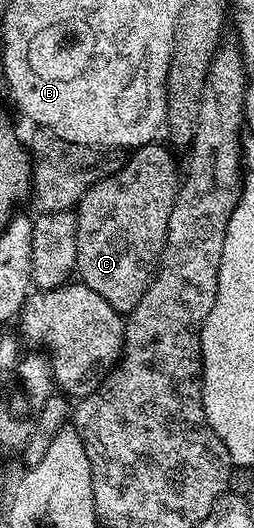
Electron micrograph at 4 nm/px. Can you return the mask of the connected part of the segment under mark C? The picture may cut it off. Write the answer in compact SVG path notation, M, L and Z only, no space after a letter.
M154 141L136 148L132 152L130 159L126 158L121 164L121 169L114 175L108 175L105 179L100 179L96 185L85 190L85 195L77 202L75 214L77 217L77 269L76 274L79 276L80 282L87 285L87 289L95 289L95 293L99 293L99 297L103 297L103 301L107 301L107 305L111 305L111 309L127 313L131 309L135 309L135 305L139 305L139 297L143 297L143 293L149 288L149 280L155 274L155 268L161 257L161 250L165 244L167 237L167 221L171 221L171 209L175 205L175 197L177 196L177 188L179 186L179 163L173 160L174 152L168 146L160 147L160 142Z

